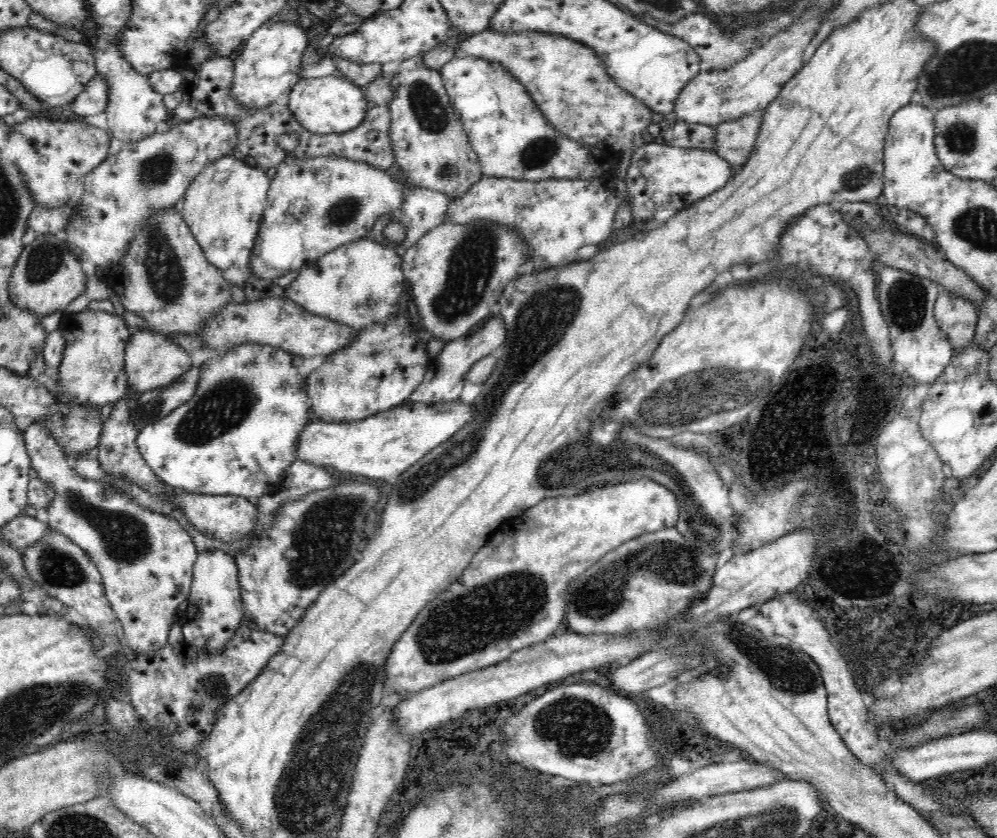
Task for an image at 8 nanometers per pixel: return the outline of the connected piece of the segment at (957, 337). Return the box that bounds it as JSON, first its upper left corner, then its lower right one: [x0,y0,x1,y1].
[933,287,979,354]

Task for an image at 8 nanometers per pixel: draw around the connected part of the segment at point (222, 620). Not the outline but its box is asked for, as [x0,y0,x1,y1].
[181,550,244,650]

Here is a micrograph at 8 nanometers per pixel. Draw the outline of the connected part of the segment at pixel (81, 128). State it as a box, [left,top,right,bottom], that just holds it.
[9,118,110,208]

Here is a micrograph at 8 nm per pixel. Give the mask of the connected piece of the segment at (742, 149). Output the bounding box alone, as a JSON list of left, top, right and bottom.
[715,112,762,166]

